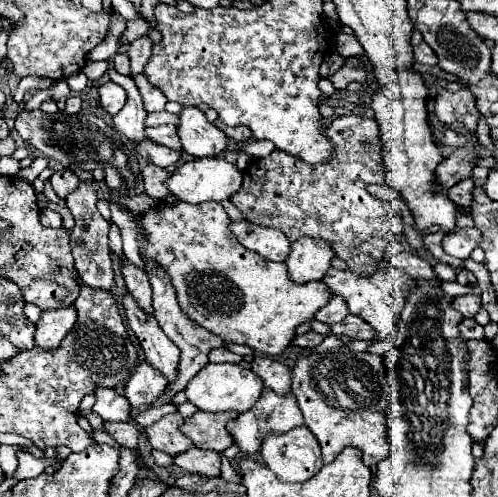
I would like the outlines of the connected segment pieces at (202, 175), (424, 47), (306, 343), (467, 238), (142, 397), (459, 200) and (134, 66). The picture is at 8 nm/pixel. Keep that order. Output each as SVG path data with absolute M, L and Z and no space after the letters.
M197 158L197 160L181 164L173 172L173 176L167 180L167 188L179 200L189 202L189 204L203 204L209 200L223 202L223 200L229 200L241 188L241 172L235 164L231 164L223 158Z
M413 30L411 46L413 46L415 62L427 64L427 66L435 66L435 64L437 64L437 56L435 56L435 52L429 48L429 44L423 40L423 36L421 36L417 30Z
M311 330L311 332L307 332L307 334L303 334L303 336L295 336L295 340L293 340L293 344L297 344L297 346L303 346L303 348L313 348L313 346L319 346L321 342L323 342L323 334L317 334L315 330Z
M455 228L455 232L445 234L443 250L455 258L469 258L479 238L481 238L481 232L477 228Z
M143 362L125 384L125 398L133 408L149 408L155 396L159 396L165 388L167 380L155 368L151 368L149 362Z
M463 178L459 180L455 186L451 186L447 190L447 196L461 208L469 208L471 204L471 188L473 188L473 178Z
M141 36L141 38L137 38L137 40L133 40L129 44L127 54L131 58L131 74L129 74L131 78L135 74L141 74L143 72L147 60L151 58L151 46L153 46L153 42L149 40L149 36Z

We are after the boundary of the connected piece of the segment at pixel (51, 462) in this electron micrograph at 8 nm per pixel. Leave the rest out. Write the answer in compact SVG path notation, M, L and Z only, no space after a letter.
M17 451L18 468L14 473L14 478L19 480L26 480L37 477L44 471L47 466L60 468L64 462L61 462L56 457L52 458L35 458L30 453Z

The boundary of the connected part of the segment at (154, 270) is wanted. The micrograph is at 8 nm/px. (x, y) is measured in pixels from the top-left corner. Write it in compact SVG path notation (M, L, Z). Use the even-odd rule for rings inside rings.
M145 260L145 266L147 266L147 276L149 276L149 282L151 282L151 288L153 288L155 318L157 318L157 322L159 322L161 330L167 334L167 338L171 338L171 340L179 346L179 350L181 350L181 362L179 362L177 380L175 380L175 382L169 386L169 390L167 390L163 396L159 396L159 398L155 400L155 404L153 404L153 406L161 406L161 404L165 404L165 402L171 402L173 394L179 392L179 390L183 390L183 388L187 386L187 382L207 364L207 354L209 354L209 350L215 348L215 346L225 346L225 342L219 340L219 336L215 336L215 334L211 334L211 332L207 332L207 330L195 326L195 324L181 312L181 308L179 308L179 304L177 304L177 298L175 298L175 288L173 288L171 282L169 282L169 276L167 276L155 262Z

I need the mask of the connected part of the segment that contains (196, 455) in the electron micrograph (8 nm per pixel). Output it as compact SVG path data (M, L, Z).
M191 448L181 456L175 456L175 464L191 474L201 474L207 478L221 476L221 454L211 450Z

